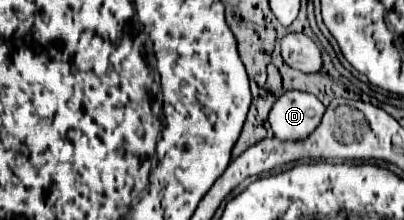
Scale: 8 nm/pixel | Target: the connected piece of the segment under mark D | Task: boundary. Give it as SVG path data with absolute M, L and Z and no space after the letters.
M288 90L272 106L268 120L276 138L302 140L320 124L324 110L314 94Z

